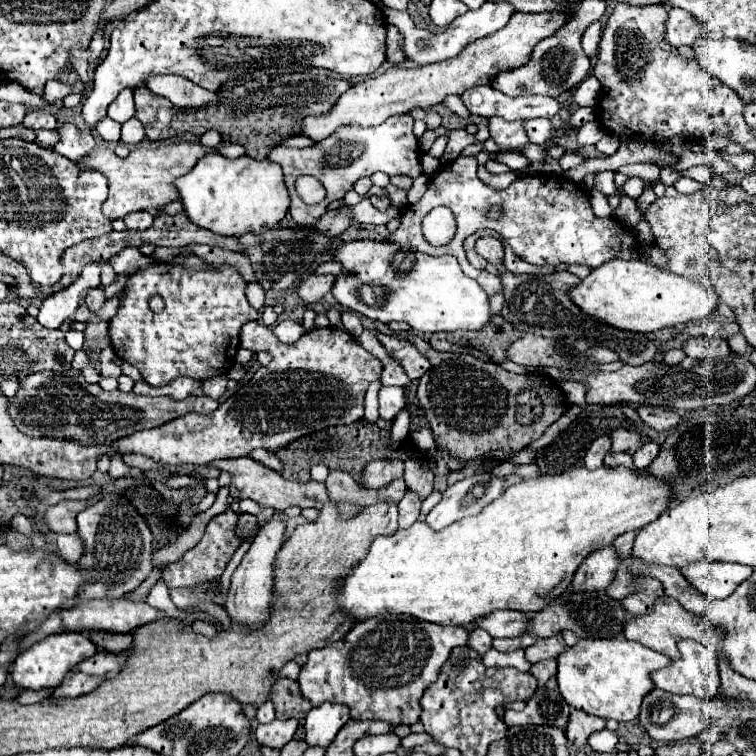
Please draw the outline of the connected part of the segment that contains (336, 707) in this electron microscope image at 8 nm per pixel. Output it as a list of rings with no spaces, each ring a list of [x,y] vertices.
[[[321,704],[313,708],[305,718],[305,742],[309,746],[329,746],[337,732],[349,722],[349,706],[343,704]]]

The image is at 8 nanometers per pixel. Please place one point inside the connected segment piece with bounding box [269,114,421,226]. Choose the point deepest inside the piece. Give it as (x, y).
(339, 161)

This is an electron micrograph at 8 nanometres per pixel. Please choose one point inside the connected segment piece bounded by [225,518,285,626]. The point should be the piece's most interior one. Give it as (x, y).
(248, 600)

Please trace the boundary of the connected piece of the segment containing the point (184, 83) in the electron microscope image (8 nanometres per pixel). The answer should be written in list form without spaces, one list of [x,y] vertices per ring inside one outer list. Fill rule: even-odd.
[[[149,74],[149,76],[145,76],[145,86],[153,94],[171,100],[179,108],[199,108],[199,106],[205,106],[205,104],[217,100],[215,92],[207,92],[205,88],[189,82],[187,78],[173,76],[173,74],[169,74],[169,76]]]

